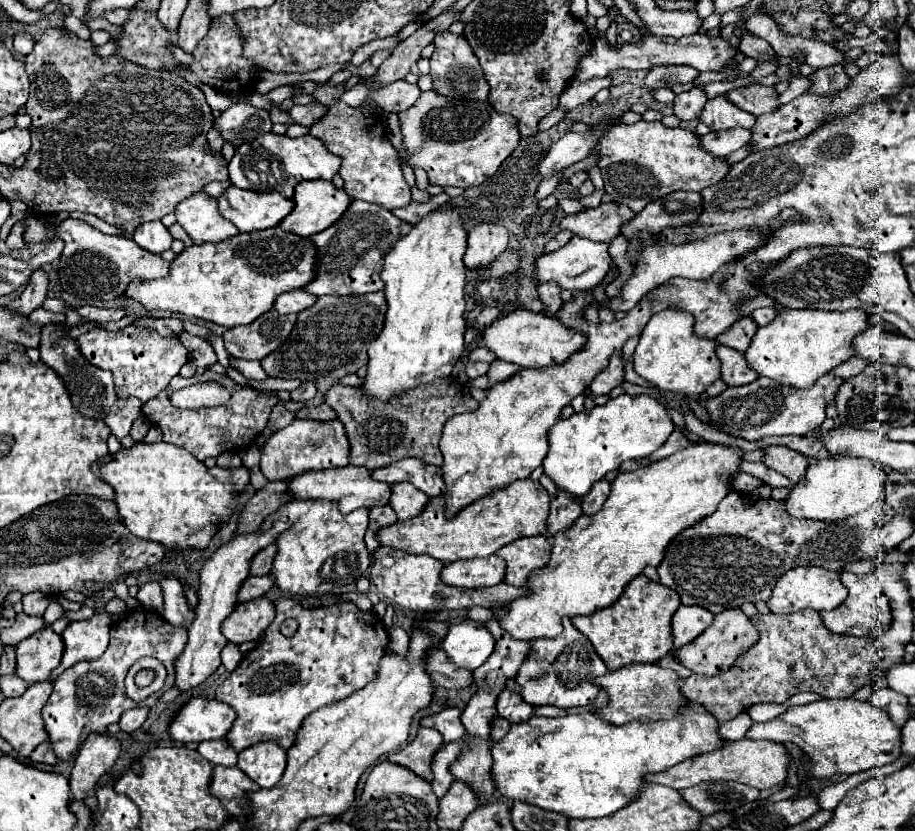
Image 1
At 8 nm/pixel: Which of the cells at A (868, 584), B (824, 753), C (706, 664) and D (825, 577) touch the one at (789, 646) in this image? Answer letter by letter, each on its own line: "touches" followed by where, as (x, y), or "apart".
A: touches (842, 634)
B: touches (836, 698)
C: touches (737, 655)
D: touches (796, 611)

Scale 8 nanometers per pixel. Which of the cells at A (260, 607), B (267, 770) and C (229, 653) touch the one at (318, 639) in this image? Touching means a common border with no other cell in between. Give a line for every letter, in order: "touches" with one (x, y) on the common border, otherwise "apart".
A: touches (272, 620)
B: touches (264, 741)
C: touches (238, 663)

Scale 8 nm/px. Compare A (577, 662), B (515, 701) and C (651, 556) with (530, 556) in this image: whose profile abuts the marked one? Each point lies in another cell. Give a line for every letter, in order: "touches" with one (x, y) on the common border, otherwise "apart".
A: apart
B: apart
C: touches (544, 566)

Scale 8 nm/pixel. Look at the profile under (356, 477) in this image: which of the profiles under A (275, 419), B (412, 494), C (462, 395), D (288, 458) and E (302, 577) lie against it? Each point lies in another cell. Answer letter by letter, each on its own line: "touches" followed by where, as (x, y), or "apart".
A: apart
B: touches (390, 494)
C: touches (360, 466)
D: touches (319, 470)
E: touches (332, 501)

